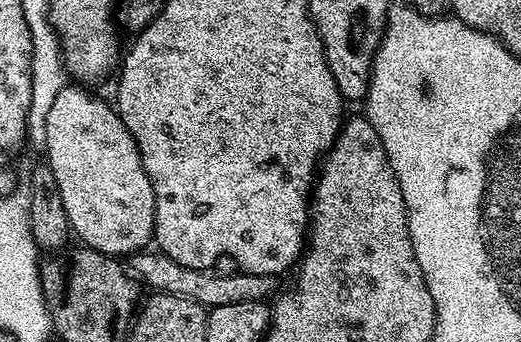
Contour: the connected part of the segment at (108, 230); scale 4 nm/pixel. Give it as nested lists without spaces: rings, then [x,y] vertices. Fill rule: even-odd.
[[[65,87],[58,97],[51,104],[50,115],[46,120],[46,163],[54,171],[54,179],[58,191],[62,195],[62,203],[66,206],[66,215],[68,216],[68,224],[71,232],[81,237],[83,244],[90,249],[96,249],[100,253],[106,254],[108,257],[123,259],[129,253],[139,253],[149,248],[150,242],[153,240],[156,232],[156,204],[154,203],[154,187],[150,183],[150,179],[146,175],[146,171],[142,167],[142,159],[138,147],[134,143],[134,135],[130,135],[130,131],[126,127],[126,123],[122,123],[120,114],[116,112],[111,104],[108,105],[100,97],[95,97],[92,93],[87,93],[87,88],[76,87],[80,89],[72,89]]]

